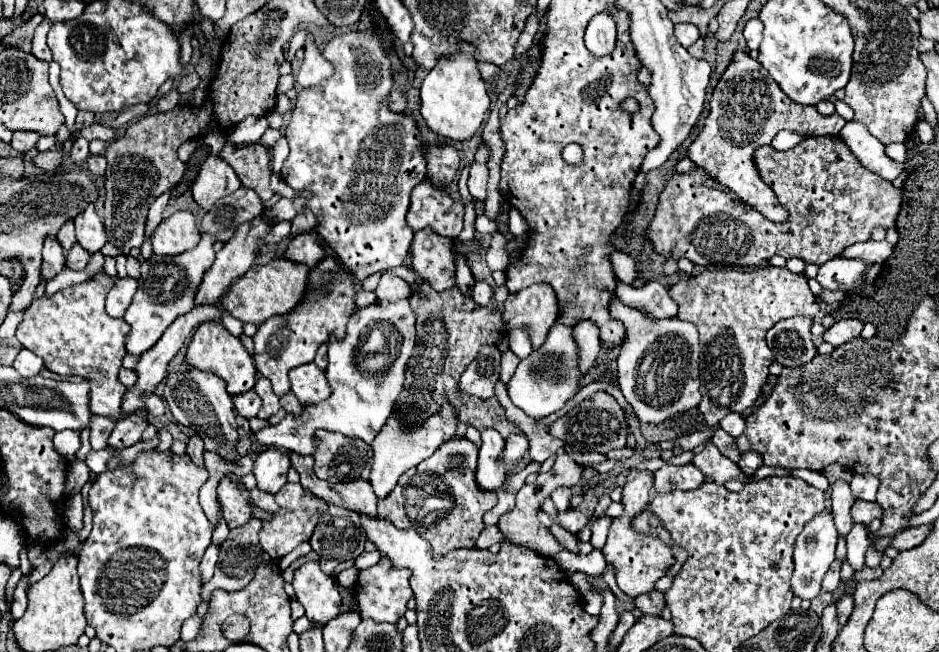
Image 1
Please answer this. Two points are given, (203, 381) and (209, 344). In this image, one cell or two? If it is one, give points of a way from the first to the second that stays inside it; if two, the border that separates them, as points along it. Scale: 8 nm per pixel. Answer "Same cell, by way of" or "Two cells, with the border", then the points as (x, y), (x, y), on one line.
Two cells, with the border (188, 367), (211, 372), (223, 378), (223, 381), (226, 381), (227, 384), (227, 391), (232, 396)

